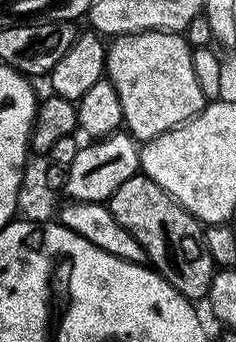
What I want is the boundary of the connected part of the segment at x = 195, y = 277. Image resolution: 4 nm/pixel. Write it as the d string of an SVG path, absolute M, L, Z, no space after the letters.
M137 173L112 194L110 210L132 236L135 246L148 254L147 262L164 276L167 283L193 301L207 296L214 274L212 255L204 248L204 235L200 232L202 224L182 205L147 176Z

